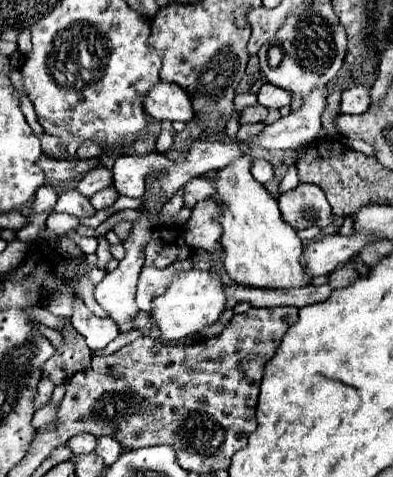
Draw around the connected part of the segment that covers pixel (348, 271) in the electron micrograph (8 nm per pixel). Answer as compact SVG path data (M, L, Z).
M346 263L342 269L336 269L330 273L330 287L332 289L342 289L348 287L350 283L354 283L358 279L358 271L356 271L356 263Z

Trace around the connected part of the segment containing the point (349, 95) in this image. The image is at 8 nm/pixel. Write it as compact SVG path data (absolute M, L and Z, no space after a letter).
M354 85L354 87L342 91L340 113L360 115L360 113L366 113L368 107L370 107L370 89L368 87Z

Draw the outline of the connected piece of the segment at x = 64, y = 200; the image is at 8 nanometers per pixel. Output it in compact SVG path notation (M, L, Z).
M66 189L58 195L58 203L51 212L68 213L74 217L88 217L94 213L90 199L80 195L76 189Z

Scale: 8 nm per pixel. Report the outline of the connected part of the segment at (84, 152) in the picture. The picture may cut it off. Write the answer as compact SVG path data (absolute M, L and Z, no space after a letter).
M87 141L77 150L76 156L79 159L91 159L100 156L102 150L103 146L100 143Z

